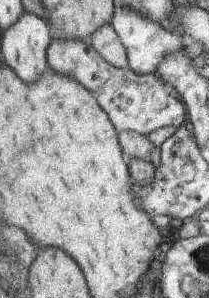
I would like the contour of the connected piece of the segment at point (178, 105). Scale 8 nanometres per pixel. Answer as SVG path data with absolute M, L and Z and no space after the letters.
M54 39L48 50L48 64L55 73L81 83L102 102L102 108L110 115L118 133L133 132L147 136L168 125L187 126L187 104L175 89L166 86L155 72L138 73L129 67L115 67L91 46L90 41Z

